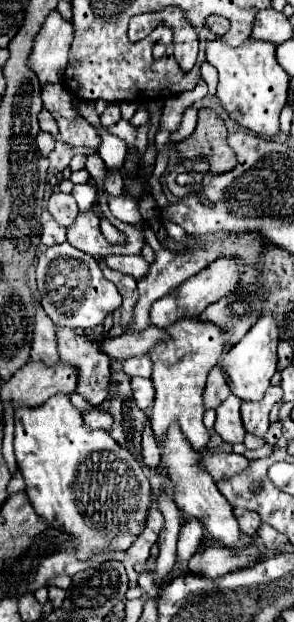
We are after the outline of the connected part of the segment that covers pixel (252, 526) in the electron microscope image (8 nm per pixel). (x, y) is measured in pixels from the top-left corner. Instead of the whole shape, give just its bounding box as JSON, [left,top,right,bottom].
[233,507,261,537]

